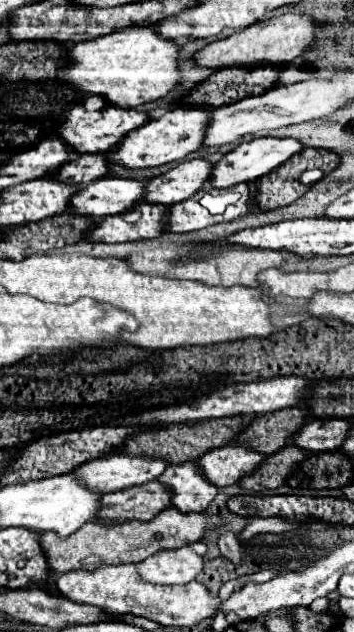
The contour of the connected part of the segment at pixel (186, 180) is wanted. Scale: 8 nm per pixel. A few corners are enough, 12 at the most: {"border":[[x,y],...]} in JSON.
{"border":[[211,161],[179,163],[147,183],[145,201],[175,205],[211,185]]}

